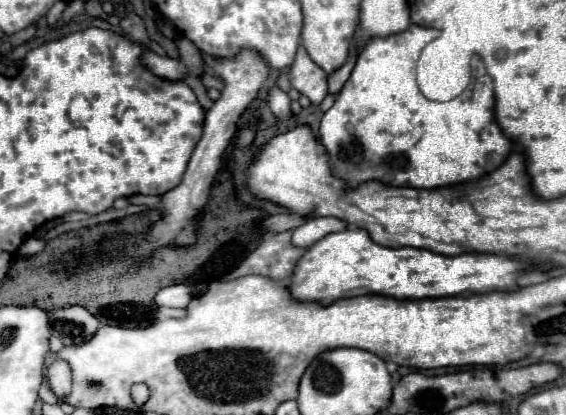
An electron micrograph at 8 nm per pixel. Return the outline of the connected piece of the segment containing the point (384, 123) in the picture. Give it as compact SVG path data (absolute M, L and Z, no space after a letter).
M411 25L403 33L385 39L371 39L359 53L351 77L339 91L335 105L325 111L319 127L319 141L329 153L331 169L337 177L345 179L349 187L357 187L359 183L369 179L377 179L385 185L405 185L415 189L435 189L465 183L495 171L511 151L511 141L503 135L493 115L493 81L487 75L481 59L477 61L479 65L473 75L475 81L453 101L429 101L419 91L415 81L415 63L423 47L439 35L441 33L437 29Z

